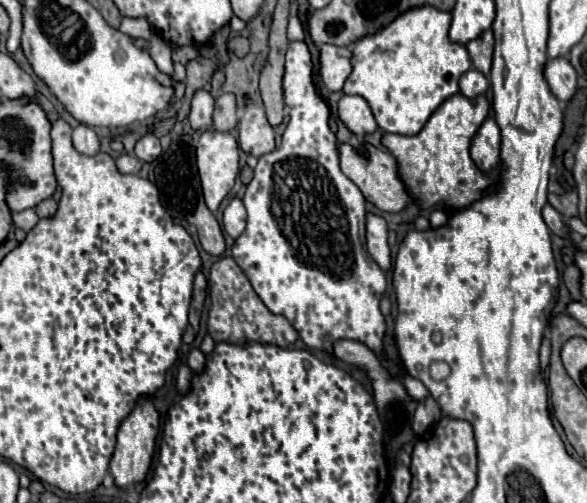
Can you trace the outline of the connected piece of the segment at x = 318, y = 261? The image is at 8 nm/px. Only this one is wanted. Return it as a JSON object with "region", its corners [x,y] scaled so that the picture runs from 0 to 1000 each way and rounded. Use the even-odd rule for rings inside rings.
{"region":[[[504,80],[504,83],[494,83],[491,91],[491,103],[487,103],[487,147],[484,147],[484,199],[487,199],[487,211],[494,215],[494,243],[484,258],[484,270],[480,270],[480,290],[467,302],[457,302],[450,310],[440,314],[440,326],[433,334],[433,354],[429,362],[419,370],[419,382],[416,382],[416,410],[422,417],[422,445],[419,445],[419,457],[412,461],[412,469],[402,473],[399,489],[395,489],[395,509],[402,517],[402,525],[416,537],[416,545],[422,549],[433,581],[443,588],[443,596],[453,604],[453,612],[467,624],[480,624],[491,632],[491,640],[501,648],[501,656],[511,664],[511,672],[518,676],[518,684],[525,692],[542,692],[542,696],[552,696],[559,704],[569,704],[562,700],[562,684],[569,684],[569,676],[610,676],[617,684],[624,684],[634,700],[641,700],[647,712],[654,712],[654,696],[651,696],[651,676],[654,676],[654,660],[658,660],[658,640],[654,640],[654,628],[647,620],[647,592],[658,577],[658,553],[654,553],[654,541],[647,537],[647,529],[627,509],[624,501],[624,398],[617,390],[617,382],[610,378],[610,370],[589,354],[579,338],[579,318],[576,318],[576,278],[569,270],[569,262],[562,258],[562,219],[555,211],[555,203],[549,199],[549,191],[542,187],[538,179],[538,167],[535,167],[535,155],[532,155],[532,107],[521,91],[518,80]]]}

